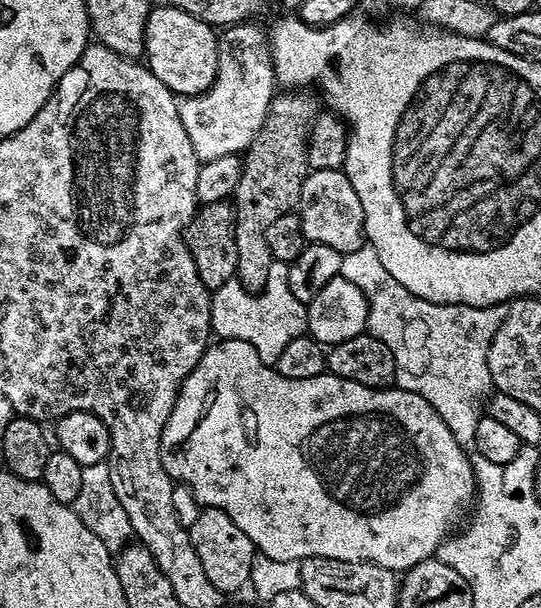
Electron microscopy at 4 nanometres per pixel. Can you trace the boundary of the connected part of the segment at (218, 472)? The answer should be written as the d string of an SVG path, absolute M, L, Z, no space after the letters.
M220 338L208 346L201 361L197 361L193 373L183 379L173 413L169 413L169 421L161 433L161 447L159 458L163 460L163 468L169 476L183 475L182 486L191 490L200 505L216 507L229 513L237 529L241 529L241 533L253 541L256 552L273 555L277 561L299 563L301 557L324 555L337 561L381 565L390 571L402 573L438 552L444 539L448 538L455 518L462 513L467 499L469 503L477 495L475 468L469 465L468 452L457 441L457 437L449 433L449 425L441 421L425 397L396 393L381 387L360 387L348 379L334 377L283 379L272 364L258 356L253 345L243 340Z

